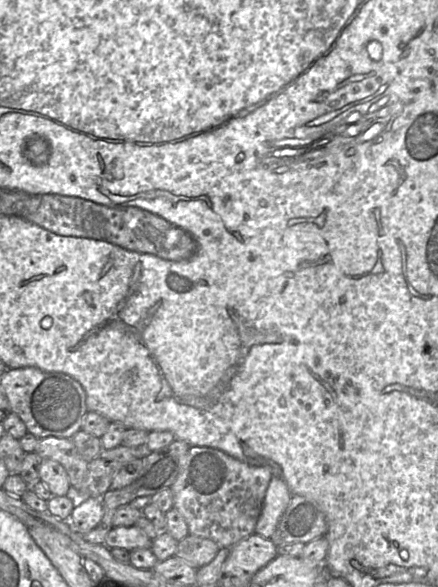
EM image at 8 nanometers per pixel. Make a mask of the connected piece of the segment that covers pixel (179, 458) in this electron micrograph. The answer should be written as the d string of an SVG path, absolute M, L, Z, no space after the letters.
M174 440L168 446L152 451L141 458L143 467L136 480L126 487L117 490L108 490L101 497L103 506L103 517L101 522L91 531L81 534L83 539L94 544L105 544L105 538L113 527L113 516L116 510L139 497L151 497L157 492L169 488L176 480L183 467L190 445L182 440Z

